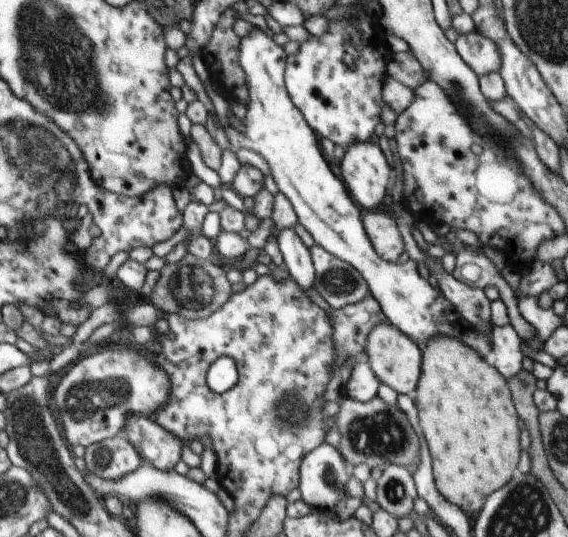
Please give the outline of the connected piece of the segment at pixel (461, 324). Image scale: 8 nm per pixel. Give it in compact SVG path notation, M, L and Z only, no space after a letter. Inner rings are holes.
M255 28L246 36L240 38L238 62L246 81L247 101L245 106L247 111L242 120L242 124L246 127L245 133L231 126L224 126L224 132L226 132L226 136L230 140L230 146L234 148L234 151L246 148L246 150L258 152L268 162L270 176L274 178L278 190L280 190L279 192L282 192L290 200L299 223L312 235L317 246L343 262L350 264L366 280L369 294L378 302L391 325L397 327L420 348L426 346L432 338L448 336L448 338L458 338L458 342L464 342L470 350L480 354L483 359L491 359L491 338L488 338L486 334L482 334L477 327L472 326L468 320L465 320L458 313L458 310L443 296L439 287L432 286L429 280L420 276L418 264L414 260L408 258L406 262L397 261L392 263L384 261L376 254L363 226L363 210L349 196L345 184L340 181L340 178L336 178L332 170L330 170L328 162L324 160L324 156L320 152L315 133L304 120L302 112L290 100L284 84L287 55L283 46L278 46L268 34L260 30L260 28Z

